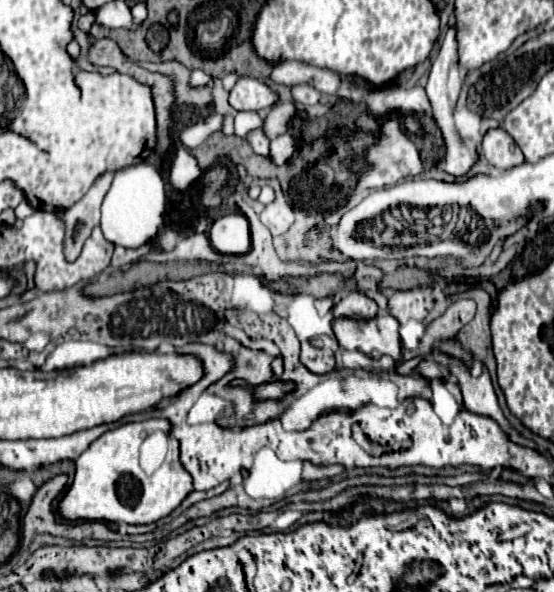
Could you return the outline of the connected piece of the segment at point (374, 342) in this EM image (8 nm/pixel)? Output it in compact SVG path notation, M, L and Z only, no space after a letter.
M384 314L384 316L376 316L374 320L368 320L366 324L354 324L354 320L338 320L338 324L332 322L332 328L336 332L336 338L338 342L342 344L342 348L346 350L358 350L362 352L364 356L368 358L382 358L384 354L390 356L394 362L400 360L402 356L402 340L400 340L400 334L398 334L398 320L390 314Z

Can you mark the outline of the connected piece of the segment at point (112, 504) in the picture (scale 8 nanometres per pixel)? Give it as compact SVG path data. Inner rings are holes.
M148 418L148 420L142 420L142 422L128 422L128 424L122 424L114 430L104 432L74 460L74 464L76 464L74 480L58 502L60 518L70 520L70 522L88 520L88 522L118 522L118 524L120 522L152 524L152 522L168 516L192 492L190 474L182 468L182 464L178 460L178 440L174 436L170 436L170 422L164 420L164 418ZM156 430L162 430L162 432L168 434L168 454L166 454L166 460L162 462L162 466L154 474L148 476L138 464L138 452L140 452L142 440Z

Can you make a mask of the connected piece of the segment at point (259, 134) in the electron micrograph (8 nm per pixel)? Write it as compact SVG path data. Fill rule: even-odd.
M254 130L254 132L250 132L250 134L246 136L246 140L250 142L250 146L252 146L252 150L254 150L256 154L260 154L260 156L268 156L268 144L270 144L270 140L264 136L262 130Z

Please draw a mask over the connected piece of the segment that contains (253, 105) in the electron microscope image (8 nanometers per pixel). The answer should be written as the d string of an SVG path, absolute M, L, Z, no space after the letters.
M242 76L234 84L234 88L230 90L228 102L234 110L254 110L254 112L258 112L262 108L274 106L276 94L270 90L268 84L264 84L256 78Z

